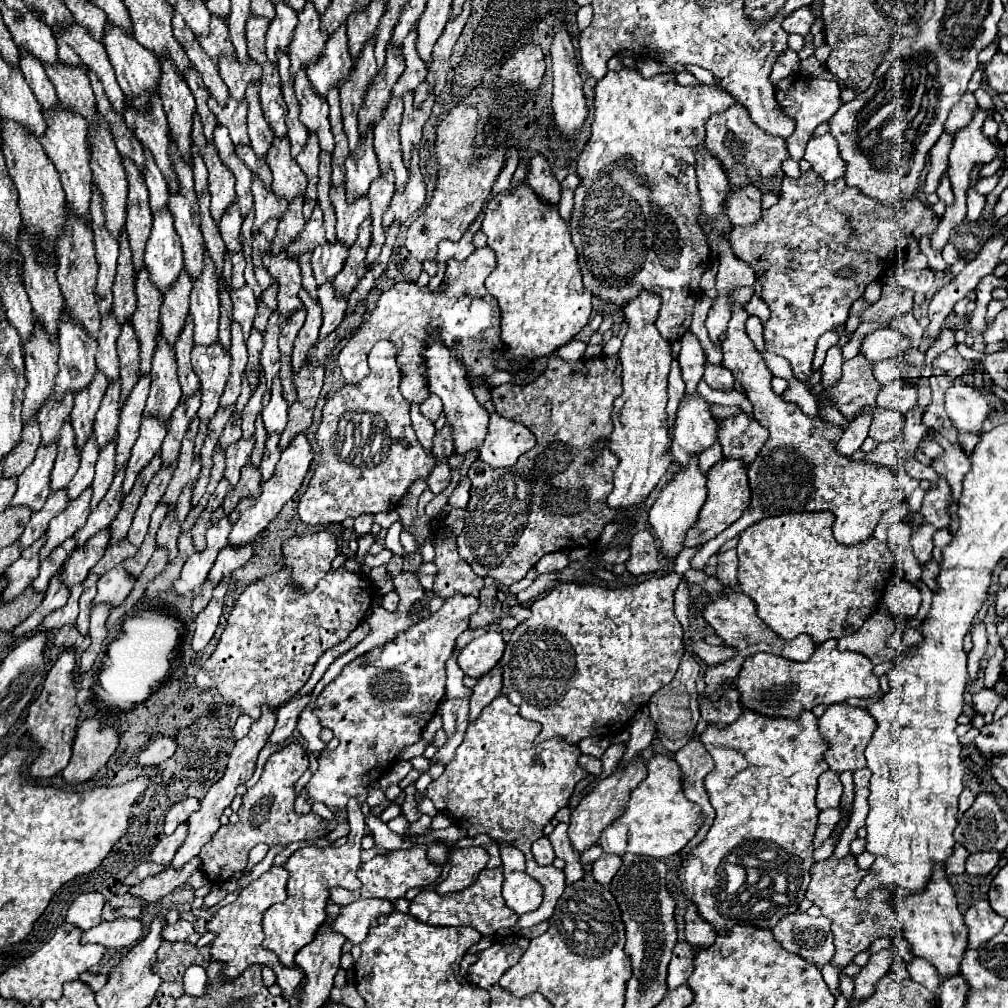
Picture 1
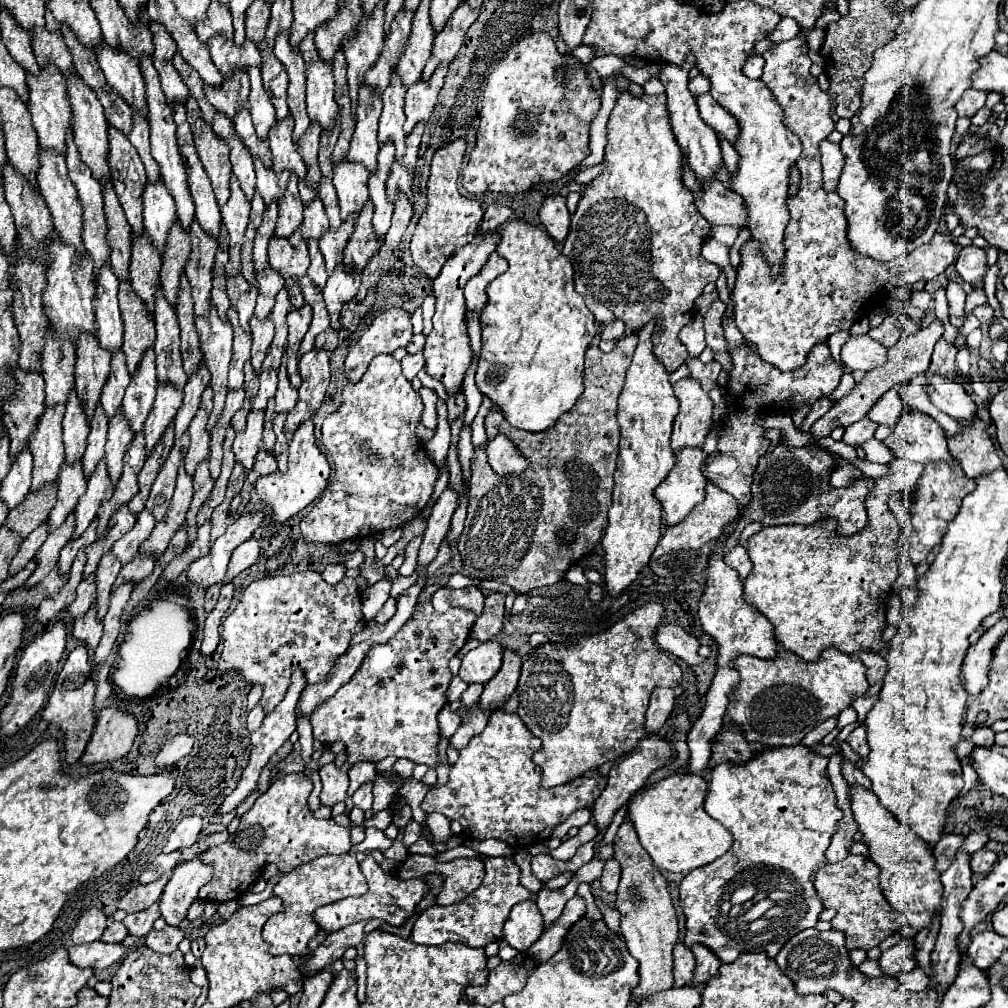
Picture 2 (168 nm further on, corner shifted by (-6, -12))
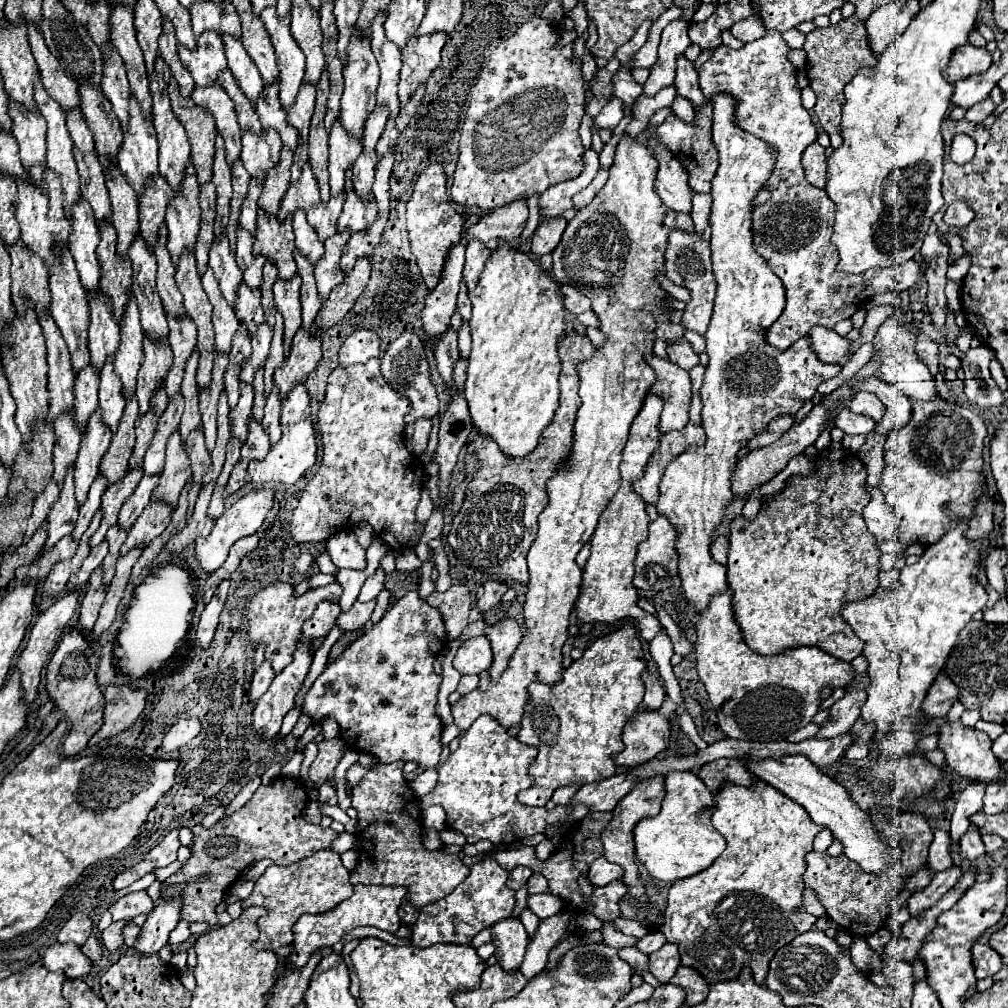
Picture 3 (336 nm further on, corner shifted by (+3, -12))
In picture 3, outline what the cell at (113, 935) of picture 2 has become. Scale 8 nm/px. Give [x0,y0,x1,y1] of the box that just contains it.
[81,936,103,960]

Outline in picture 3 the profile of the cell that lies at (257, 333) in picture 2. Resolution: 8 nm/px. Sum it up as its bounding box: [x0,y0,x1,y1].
[235,284,265,336]

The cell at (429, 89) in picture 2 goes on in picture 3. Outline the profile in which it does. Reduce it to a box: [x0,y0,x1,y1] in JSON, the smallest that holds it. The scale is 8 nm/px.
[399,34,445,106]

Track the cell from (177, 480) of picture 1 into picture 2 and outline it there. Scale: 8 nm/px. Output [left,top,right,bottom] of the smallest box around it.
[184,386,212,474]

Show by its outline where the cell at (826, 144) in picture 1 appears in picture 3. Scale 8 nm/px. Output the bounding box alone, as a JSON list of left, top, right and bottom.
[803,142,827,188]

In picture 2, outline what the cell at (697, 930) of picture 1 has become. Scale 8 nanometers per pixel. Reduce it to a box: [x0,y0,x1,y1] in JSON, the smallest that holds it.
[692,944,720,984]

